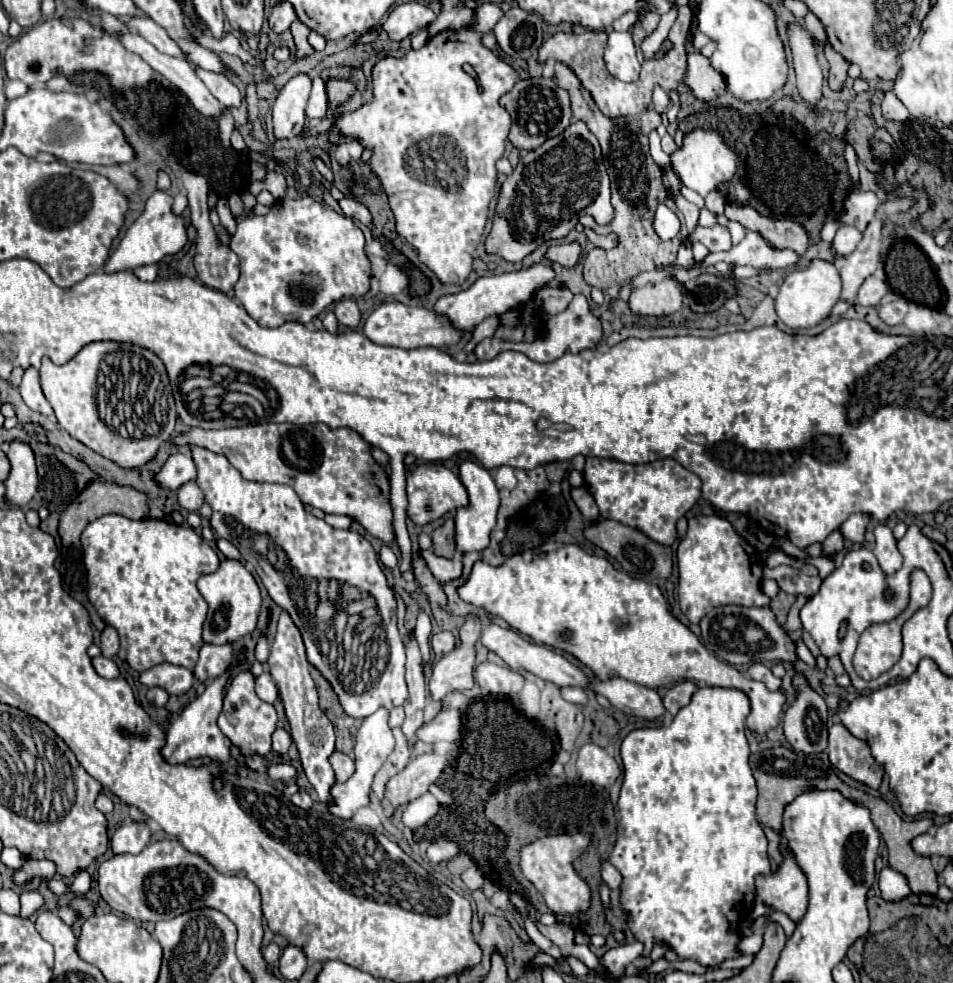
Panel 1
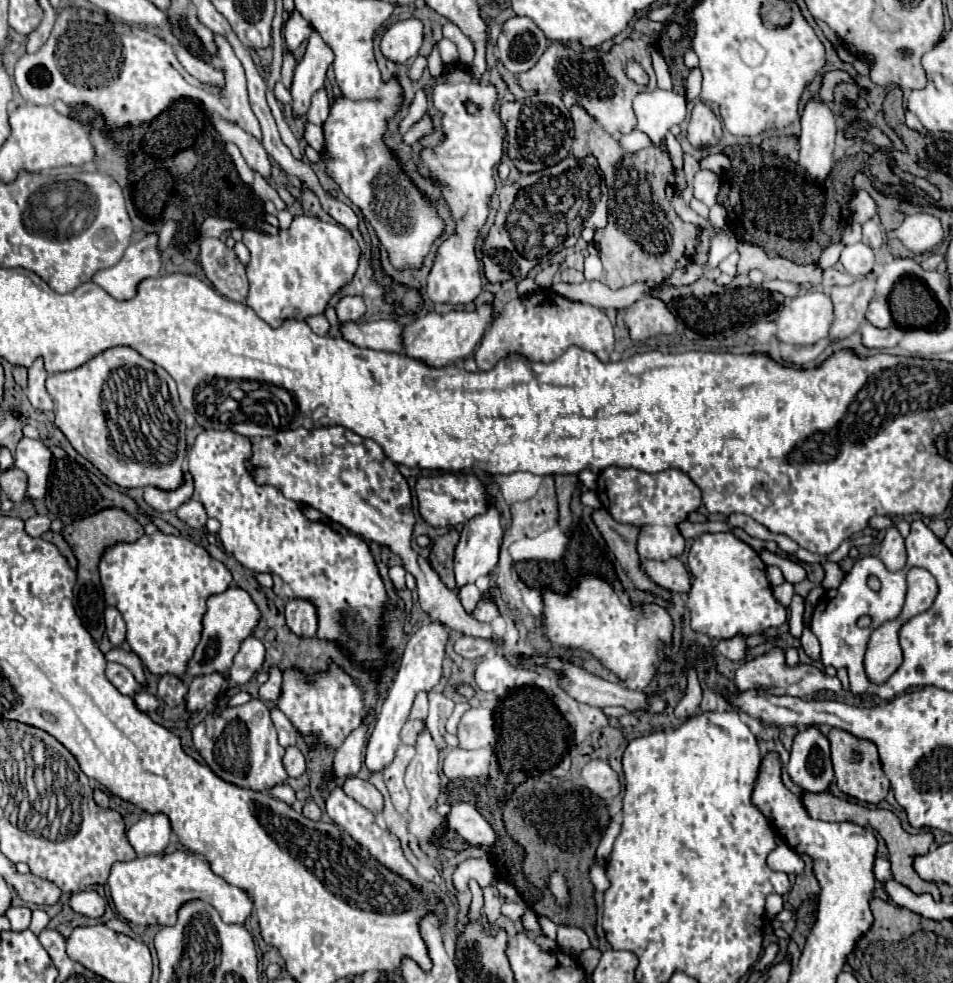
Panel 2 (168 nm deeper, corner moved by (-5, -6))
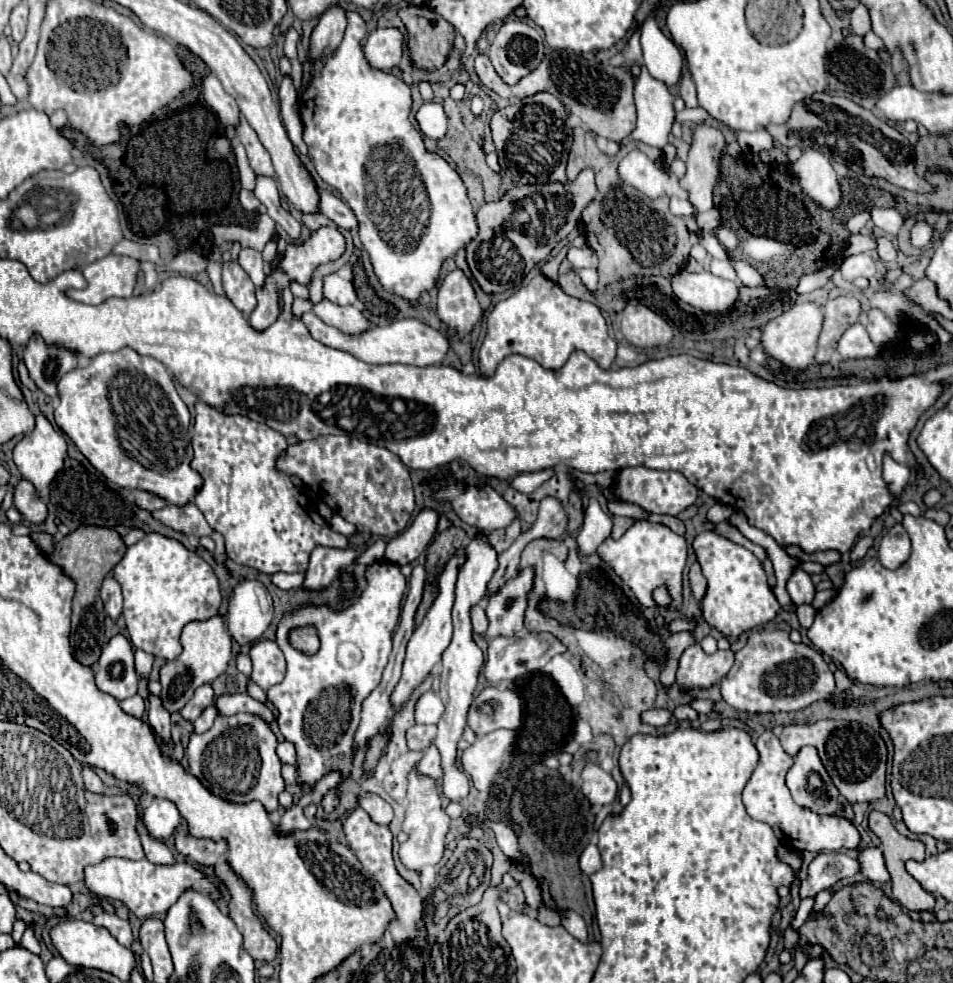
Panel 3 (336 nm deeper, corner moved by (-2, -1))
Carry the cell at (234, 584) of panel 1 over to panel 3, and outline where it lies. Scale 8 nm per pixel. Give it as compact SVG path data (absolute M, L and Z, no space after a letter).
M217 613L207 621L187 623L181 631L181 645L183 653L161 667L163 691L159 697L163 699L163 705L169 709L169 713L179 711L191 699L197 687L201 687L203 683L211 683L215 677L225 673L231 659L231 635L227 629L227 617Z

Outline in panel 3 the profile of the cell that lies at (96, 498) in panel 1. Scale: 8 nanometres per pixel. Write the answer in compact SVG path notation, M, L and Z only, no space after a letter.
M81 525L73 533L65 535L55 545L55 553L51 555L51 561L61 565L67 571L67 575L71 575L71 579L77 583L77 591L73 599L73 619L71 619L71 647L75 651L75 657L81 663L93 665L99 659L101 649L105 645L105 637L103 637L105 609L99 597L99 589L101 589L105 575L109 575L109 571L123 557L125 549L127 547L123 543L123 537L115 529Z

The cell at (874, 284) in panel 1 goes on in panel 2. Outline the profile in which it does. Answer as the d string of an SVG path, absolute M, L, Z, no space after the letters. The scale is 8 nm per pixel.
M872 300L866 312L866 320L870 324L874 324L876 328L888 328L892 324L892 316L890 316L890 308L884 300Z

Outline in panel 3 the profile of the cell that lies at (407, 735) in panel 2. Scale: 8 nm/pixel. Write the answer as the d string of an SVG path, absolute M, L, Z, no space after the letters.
M413 725L407 731L407 745L413 751L423 751L435 737L435 725Z

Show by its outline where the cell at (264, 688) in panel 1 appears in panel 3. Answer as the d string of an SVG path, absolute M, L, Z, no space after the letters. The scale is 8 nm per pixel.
M257 641L251 645L251 661L253 661L253 673L251 679L257 683L263 691L277 685L285 677L285 659L279 651L275 641Z

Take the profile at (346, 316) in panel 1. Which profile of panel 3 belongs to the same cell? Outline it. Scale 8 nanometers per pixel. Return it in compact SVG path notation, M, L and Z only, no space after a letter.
M337 273L323 279L323 291L325 299L329 299L335 305L353 305L357 303L357 291L351 281L341 279Z

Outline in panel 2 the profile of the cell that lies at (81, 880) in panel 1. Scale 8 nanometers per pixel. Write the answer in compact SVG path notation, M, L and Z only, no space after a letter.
M86 890L86 892L78 892L70 898L70 908L78 914L100 920L106 912L106 902L98 896L96 890Z

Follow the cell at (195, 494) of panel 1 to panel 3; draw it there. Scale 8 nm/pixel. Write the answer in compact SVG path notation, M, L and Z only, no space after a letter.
M189 501L183 507L177 505L167 505L159 511L153 513L155 519L159 519L161 523L165 523L167 527L187 533L187 535L195 535L195 537L203 537L203 535L211 535L213 529L209 527L209 523L205 521L203 513L197 509L197 505L193 501Z

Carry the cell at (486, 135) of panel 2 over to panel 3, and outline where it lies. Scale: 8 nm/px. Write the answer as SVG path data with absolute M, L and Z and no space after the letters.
M453 269L439 285L437 315L455 331L467 335L481 317L475 289L463 269Z

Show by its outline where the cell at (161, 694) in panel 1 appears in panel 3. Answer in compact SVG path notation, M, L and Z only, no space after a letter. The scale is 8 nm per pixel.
M137 693L137 695L121 701L121 709L123 709L125 713L133 715L133 717L143 717L143 713L145 713L145 701L143 701L143 697Z

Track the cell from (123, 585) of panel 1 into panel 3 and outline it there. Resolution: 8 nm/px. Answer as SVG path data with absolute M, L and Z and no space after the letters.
M147 533L139 543L131 545L111 575L123 589L123 619L131 643L165 661L179 657L179 635L185 623L209 619L221 607L221 589L213 567L177 539L159 533Z

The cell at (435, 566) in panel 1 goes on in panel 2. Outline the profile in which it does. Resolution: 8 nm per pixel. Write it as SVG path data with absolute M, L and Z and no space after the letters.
M474 584L462 586L462 588L458 588L458 598L460 598L464 610L466 610L468 614L472 614L474 608L476 608L476 604L478 604L478 600L480 600L480 590L478 590Z

